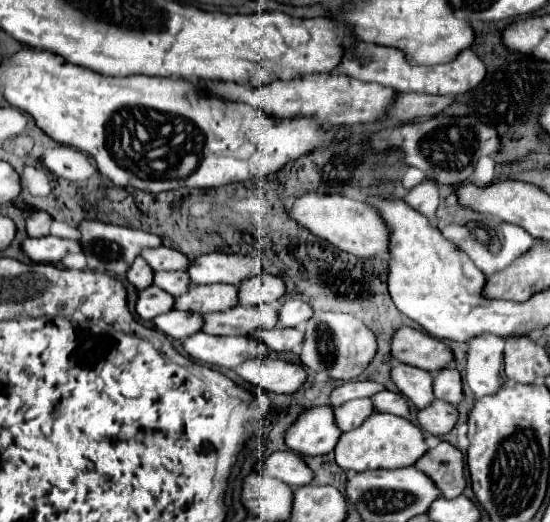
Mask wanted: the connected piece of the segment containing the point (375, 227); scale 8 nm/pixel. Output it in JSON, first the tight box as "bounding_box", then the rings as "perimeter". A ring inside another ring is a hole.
{"bounding_box":[288,191,388,257],"perimeter":[[[308,191],[294,199],[294,207],[288,209],[288,217],[292,221],[298,221],[298,225],[308,229],[312,235],[332,243],[336,249],[354,257],[374,257],[380,251],[388,251],[388,229],[382,217],[372,205],[366,205],[362,201],[328,195],[322,191]]]}

